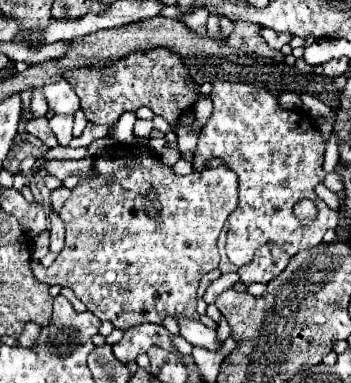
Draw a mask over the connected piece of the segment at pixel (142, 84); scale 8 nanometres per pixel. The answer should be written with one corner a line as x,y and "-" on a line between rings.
152,48
150,52
132,52
126,58
112,60
104,66
82,66
64,72
64,78
74,86
80,106
88,122
114,124
120,114
134,112
140,106
148,106
154,114
162,116
168,124
178,122
178,118
192,110
202,92
194,86
188,68
176,52
168,48

